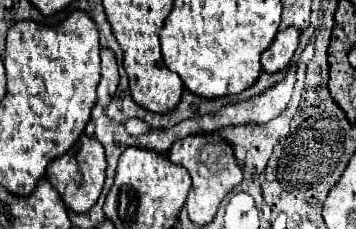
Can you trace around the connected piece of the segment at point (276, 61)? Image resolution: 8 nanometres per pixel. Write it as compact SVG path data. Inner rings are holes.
M287 27L285 31L279 31L269 45L269 49L261 55L261 67L265 73L277 73L281 69L287 69L291 63L291 57L299 43L299 31L295 27Z

